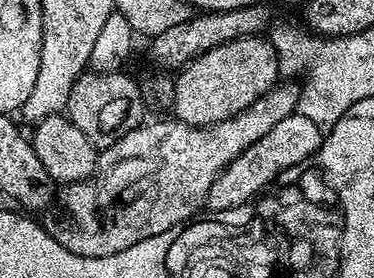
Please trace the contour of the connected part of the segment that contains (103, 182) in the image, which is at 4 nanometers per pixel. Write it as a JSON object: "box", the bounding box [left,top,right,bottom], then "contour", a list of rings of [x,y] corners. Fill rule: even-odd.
{"box":[55,83,302,257],"contour":[[[277,83],[270,91],[266,91],[266,95],[259,97],[229,121],[217,121],[214,125],[188,125],[175,119],[149,120],[137,129],[131,129],[97,156],[96,170],[92,176],[85,181],[65,185],[59,190],[58,205],[60,201],[61,207],[68,212],[68,222],[64,229],[55,230],[56,241],[79,257],[105,257],[126,251],[126,247],[134,247],[134,243],[142,243],[142,239],[150,239],[150,235],[162,235],[180,227],[187,217],[205,208],[208,192],[216,176],[234,159],[238,159],[238,155],[242,155],[250,143],[258,143],[266,131],[297,112],[301,98],[302,89],[299,84]]]}

